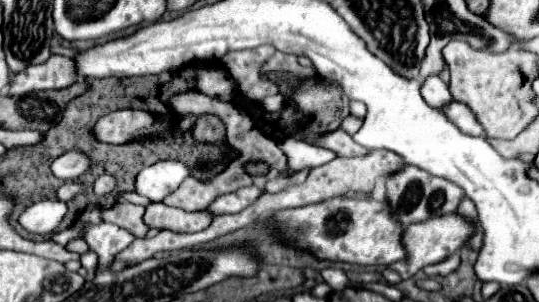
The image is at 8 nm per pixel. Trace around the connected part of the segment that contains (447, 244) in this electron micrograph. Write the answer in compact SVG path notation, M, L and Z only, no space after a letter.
M451 212L451 214L429 218L427 222L411 224L411 226L405 228L405 234L403 234L403 244L407 248L409 258L403 260L403 262L391 264L389 268L395 270L395 272L399 272L401 278L407 280L413 274L417 274L419 270L423 270L425 266L437 264L437 262L445 260L447 256L451 256L453 252L459 252L467 244L467 240L475 234L475 230L477 230L477 226L473 222L469 222L467 218L463 218L459 212Z

